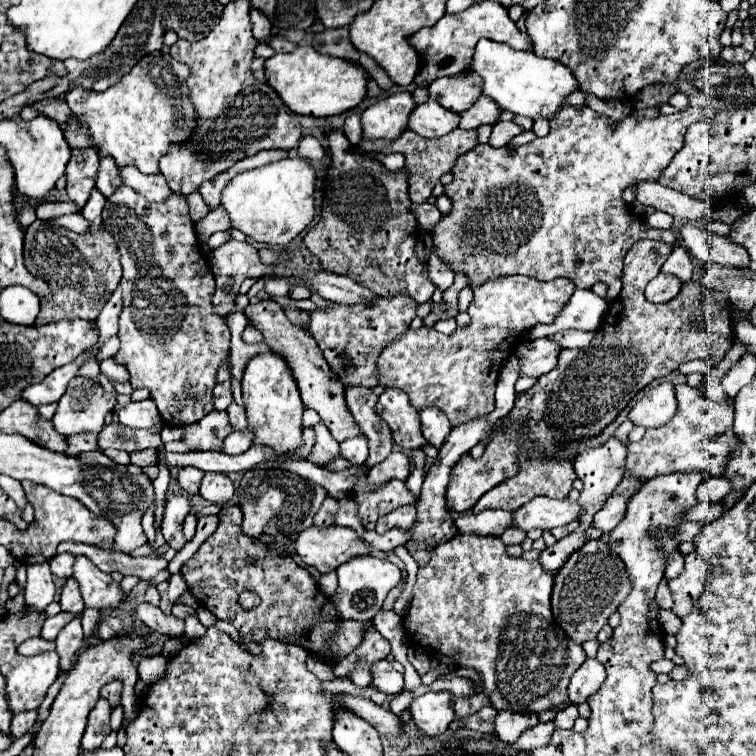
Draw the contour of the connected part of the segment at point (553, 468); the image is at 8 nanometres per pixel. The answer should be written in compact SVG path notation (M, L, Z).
M521 456L521 470L515 478L495 486L491 492L483 494L479 498L479 502L473 506L473 512L483 512L483 510L489 510L489 508L499 508L499 510L515 510L519 508L521 504L529 502L531 498L535 496L549 496L549 498L567 498L567 494L571 492L571 484L573 480L577 478L575 470L573 470L573 464L569 460L563 460L563 458L557 458L557 460L543 460L543 458L537 458L537 460L529 460L527 456Z

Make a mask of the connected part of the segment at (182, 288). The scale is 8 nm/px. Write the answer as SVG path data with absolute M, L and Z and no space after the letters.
M121 186L111 198L107 198L103 228L113 234L123 264L123 278L119 282L119 288L123 290L123 312L119 316L121 348L115 354L115 360L127 366L133 388L149 390L149 398L157 404L167 426L193 424L215 408L211 406L211 392L219 362L229 356L231 332L227 324L213 314L211 296L215 280L205 256L199 250L195 226L191 226L189 218L187 198L173 194L167 202L155 204L145 200L141 194L135 194L129 186Z

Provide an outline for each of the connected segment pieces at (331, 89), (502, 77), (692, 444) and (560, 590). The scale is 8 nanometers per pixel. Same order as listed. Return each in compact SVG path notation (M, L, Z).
M297 46L291 54L275 54L265 62L265 74L269 80L269 86L279 92L285 106L303 116L335 116L343 114L355 106L361 104L361 100L367 96L367 82L369 74L363 66L331 58L327 54L319 54L311 46Z
M487 38L479 40L475 48L473 70L483 78L483 94L493 98L499 108L533 120L537 116L551 120L561 110L561 106L565 106L567 96L579 90L575 76L561 62L539 58L533 52L521 52Z
M677 384L675 396L679 402L675 418L661 428L649 428L643 440L627 446L627 472L639 476L641 480L689 470L701 470L705 476L717 478L729 460L729 452L739 444L733 434L733 400L729 398L729 404L715 404L705 400L687 384Z
M589 540L579 552L575 552L555 576L551 594L551 612L563 632L577 644L595 640L599 630L607 624L609 616L629 594L629 574L617 554L611 552L603 540Z

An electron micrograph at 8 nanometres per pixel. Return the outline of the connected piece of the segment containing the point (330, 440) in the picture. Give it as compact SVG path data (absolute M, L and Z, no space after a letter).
M325 424L315 426L315 436L317 436L317 442L309 454L309 462L325 468L329 460L335 460L339 456L339 442L329 434Z

